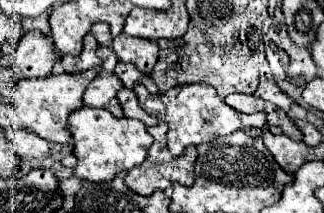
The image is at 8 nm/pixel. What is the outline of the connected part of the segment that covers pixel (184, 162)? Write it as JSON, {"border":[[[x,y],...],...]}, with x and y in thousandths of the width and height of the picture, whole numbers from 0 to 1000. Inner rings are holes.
{"border":[[[494,573],[488,592],[475,601],[457,601],[457,620],[469,629],[475,648],[475,676],[463,685],[463,714],[451,732],[451,751],[432,770],[432,779],[414,779],[407,798],[395,798],[395,826],[389,826],[389,873],[401,892],[414,892],[420,911],[438,911],[438,920],[457,920],[469,911],[475,892],[512,892],[525,883],[531,864],[562,864],[562,873],[593,873],[599,864],[599,751],[605,751],[605,695],[586,685],[562,732],[537,742],[519,695],[512,695],[512,620],[519,620],[519,582]]]}

